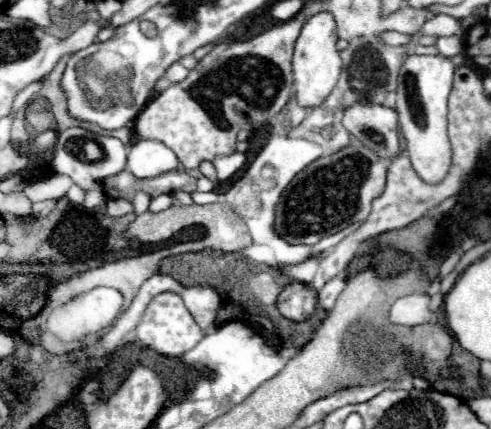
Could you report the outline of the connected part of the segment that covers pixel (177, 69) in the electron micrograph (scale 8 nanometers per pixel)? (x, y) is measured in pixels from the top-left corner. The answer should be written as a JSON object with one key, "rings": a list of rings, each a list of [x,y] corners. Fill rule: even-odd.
{"rings":[[[172,64],[168,70],[166,70],[166,78],[170,80],[170,82],[182,82],[184,78],[188,76],[188,70],[182,66],[182,64]]]}

